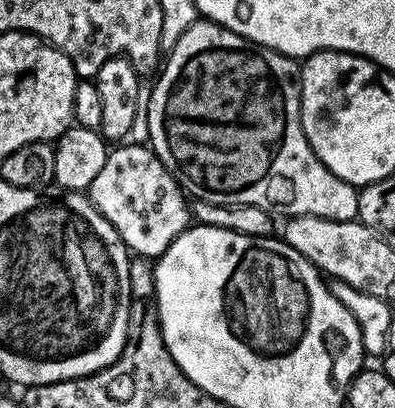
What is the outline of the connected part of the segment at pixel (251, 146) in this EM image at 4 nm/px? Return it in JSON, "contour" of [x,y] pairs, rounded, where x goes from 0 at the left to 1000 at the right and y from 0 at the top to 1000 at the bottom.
{"contour":[[[499,49],[446,98],[443,113],[418,135],[405,162],[400,194],[380,221],[380,243],[367,243],[365,267],[375,294],[380,326],[377,360],[390,380],[430,414],[430,424],[456,441],[456,453],[484,488],[534,495],[547,502],[585,505],[587,500],[638,500],[648,510],[681,515],[686,527],[800,529],[853,544],[894,544],[906,534],[909,468],[851,431],[800,382],[800,373],[780,353],[765,311],[765,225],[759,218],[759,172],[747,145],[732,132],[711,132],[704,123],[681,123],[676,113],[651,113],[630,103],[618,88],[567,69],[554,54]]]}

